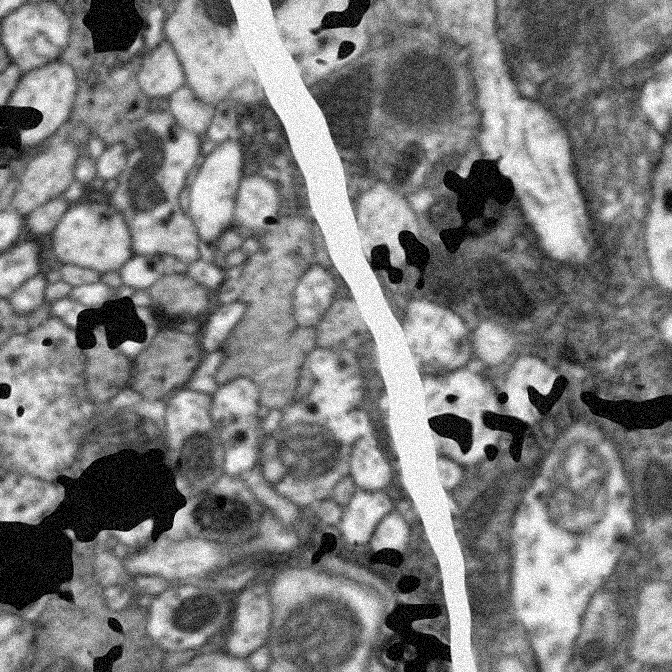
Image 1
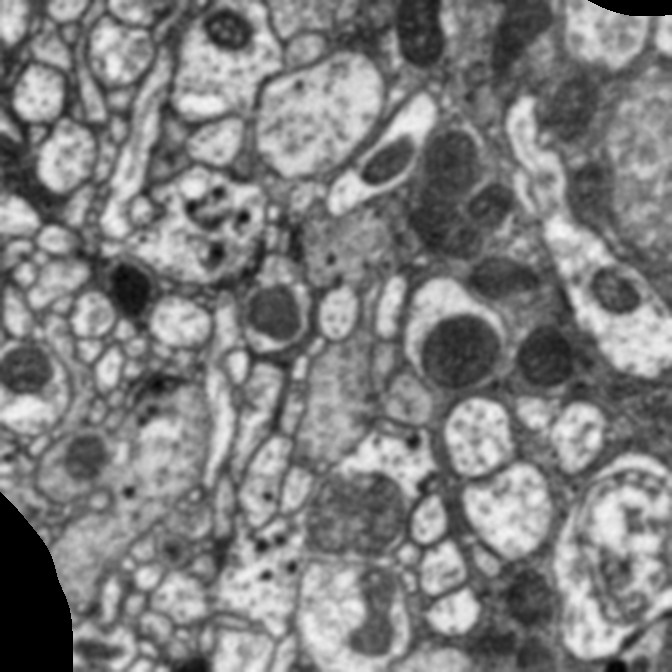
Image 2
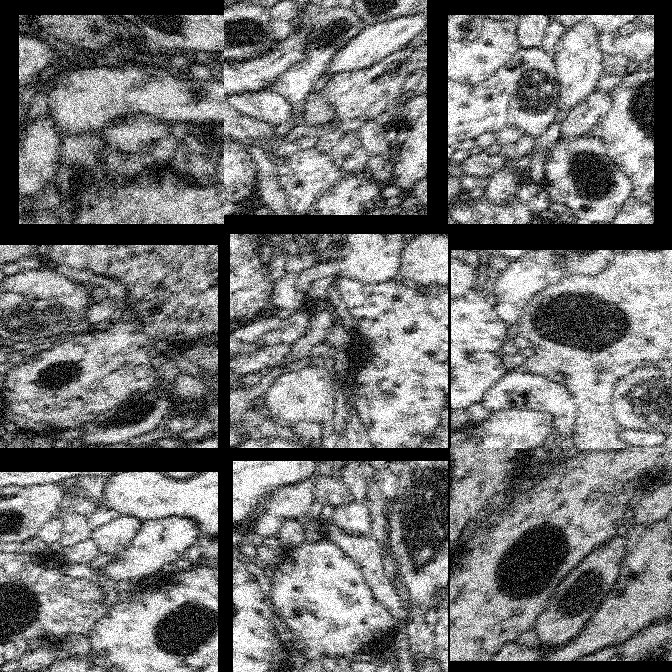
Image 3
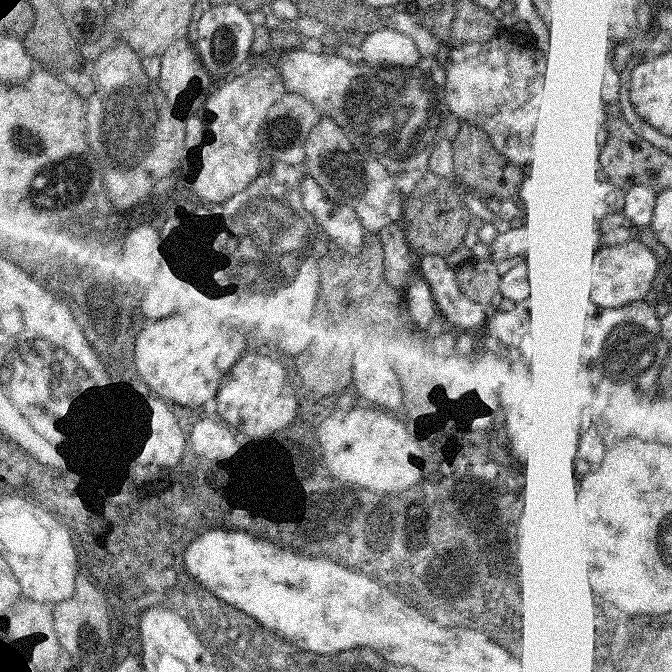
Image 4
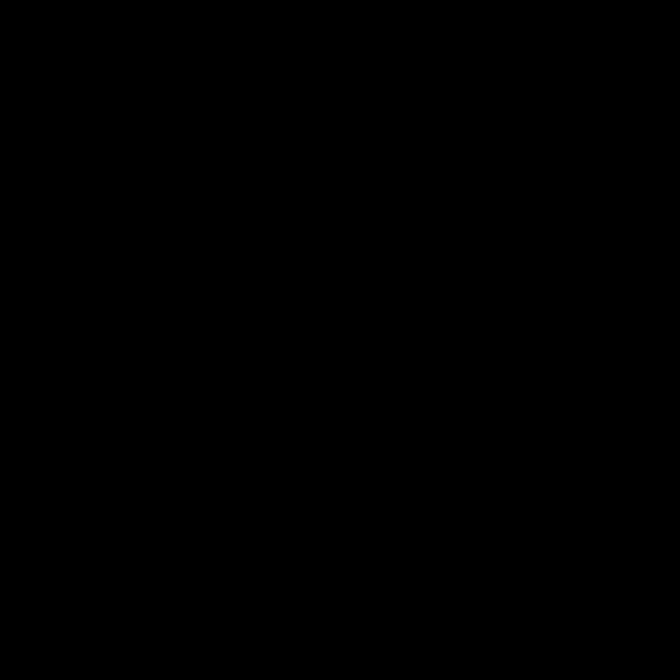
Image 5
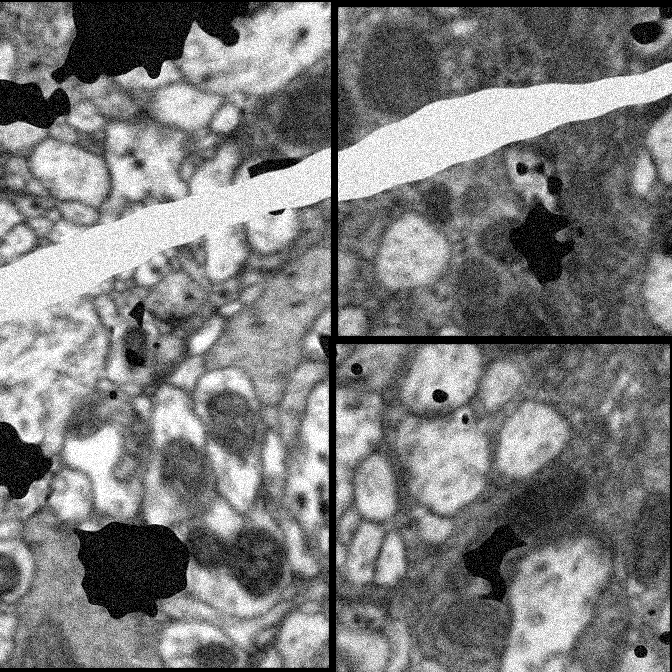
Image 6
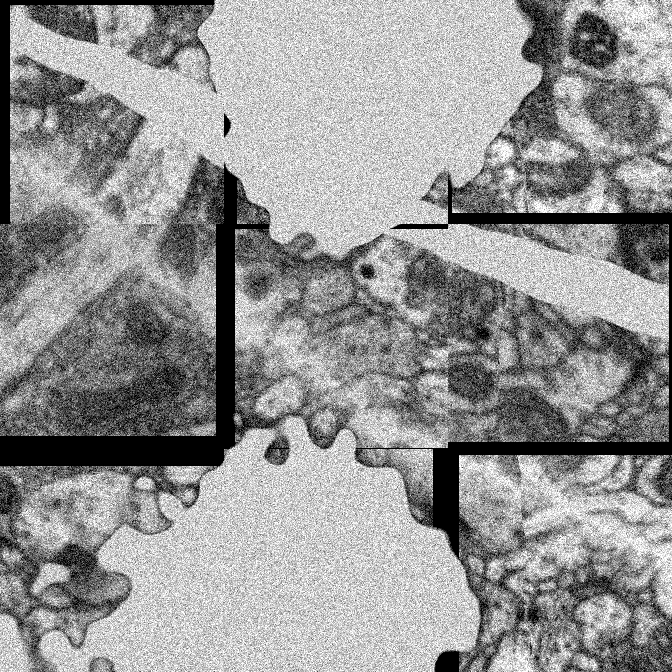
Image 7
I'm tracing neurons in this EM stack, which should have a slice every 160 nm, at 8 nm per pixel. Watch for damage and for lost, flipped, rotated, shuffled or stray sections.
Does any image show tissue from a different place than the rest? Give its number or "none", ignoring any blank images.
3

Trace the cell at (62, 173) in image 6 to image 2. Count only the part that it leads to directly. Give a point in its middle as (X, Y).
(176, 322)

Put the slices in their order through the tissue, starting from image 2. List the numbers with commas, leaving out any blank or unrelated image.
2, 7, 4, 1, 6

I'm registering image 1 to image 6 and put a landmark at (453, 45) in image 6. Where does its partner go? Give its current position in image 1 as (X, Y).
(474, 54)

